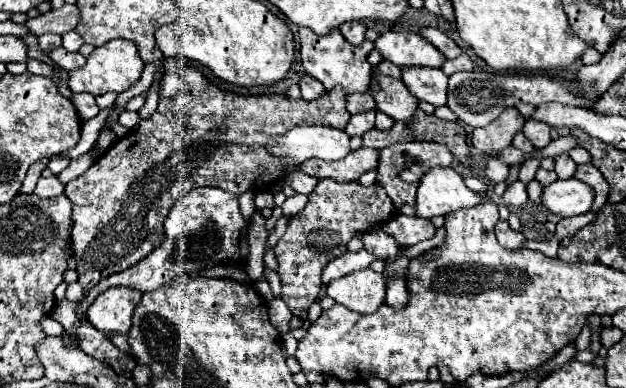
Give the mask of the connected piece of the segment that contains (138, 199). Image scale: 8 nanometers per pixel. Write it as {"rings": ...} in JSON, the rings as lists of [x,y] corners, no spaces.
{"rings":[[[191,66],[179,68],[179,76],[183,78],[183,88],[177,96],[169,100],[159,100],[157,110],[147,120],[141,120],[141,124],[135,126],[127,136],[119,138],[111,148],[107,148],[89,170],[85,170],[81,176],[73,178],[65,186],[65,196],[73,202],[71,240],[77,262],[75,270],[85,292],[91,290],[91,286],[99,284],[99,280],[137,264],[159,244],[163,244],[163,222],[175,202],[183,198],[189,190],[199,186],[219,186],[239,196],[243,192],[267,190],[293,174],[297,170],[295,162],[287,162],[287,158],[277,158],[269,152],[271,136],[283,136],[295,126],[315,124],[344,130],[351,118],[345,108],[347,92],[339,86],[323,92],[317,100],[307,102],[303,98],[293,100],[283,94],[243,96],[225,92]]]}

